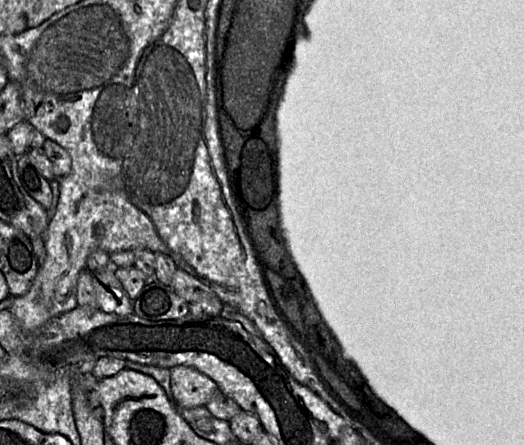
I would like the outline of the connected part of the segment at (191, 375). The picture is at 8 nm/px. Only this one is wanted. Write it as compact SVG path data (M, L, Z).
M180 365L171 368L170 373L172 393L180 407L203 407L219 390L211 378L195 368Z

